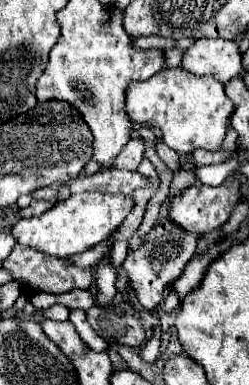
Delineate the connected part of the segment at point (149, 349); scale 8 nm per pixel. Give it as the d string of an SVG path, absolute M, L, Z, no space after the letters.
M154 331L154 337L152 337L148 343L142 345L140 357L142 357L144 361L150 361L150 363L152 363L152 361L158 357L158 353L160 353L160 331Z

